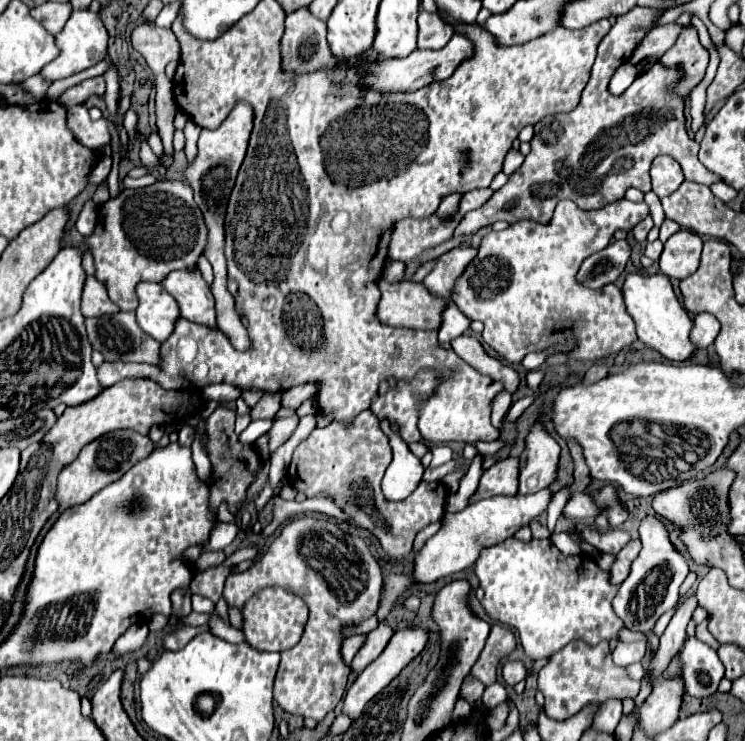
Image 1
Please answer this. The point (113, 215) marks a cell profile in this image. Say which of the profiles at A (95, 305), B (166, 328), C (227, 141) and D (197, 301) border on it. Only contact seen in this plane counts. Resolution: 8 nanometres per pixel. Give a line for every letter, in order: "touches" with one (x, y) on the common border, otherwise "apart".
A: touches (106, 291)
B: touches (135, 291)
C: touches (201, 214)
D: touches (176, 269)

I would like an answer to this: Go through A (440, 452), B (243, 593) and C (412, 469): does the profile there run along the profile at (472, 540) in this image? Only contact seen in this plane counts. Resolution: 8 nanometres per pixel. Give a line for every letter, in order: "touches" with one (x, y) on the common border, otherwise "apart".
A: apart
B: touches (378, 603)
C: apart

